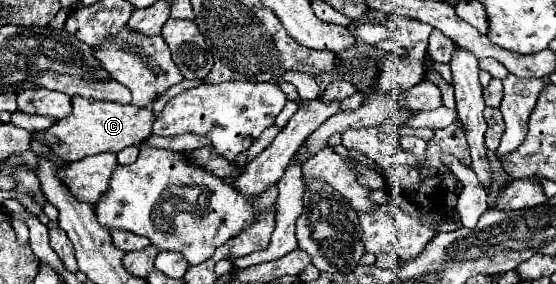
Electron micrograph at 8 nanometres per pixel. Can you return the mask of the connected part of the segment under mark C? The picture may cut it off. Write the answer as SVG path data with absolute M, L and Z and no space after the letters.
M72 97L72 115L60 119L48 131L58 137L58 145L54 151L64 157L66 161L80 161L88 155L96 155L102 151L118 153L124 147L138 145L152 135L152 123L156 119L152 107L132 107L132 105L118 105L108 101Z

